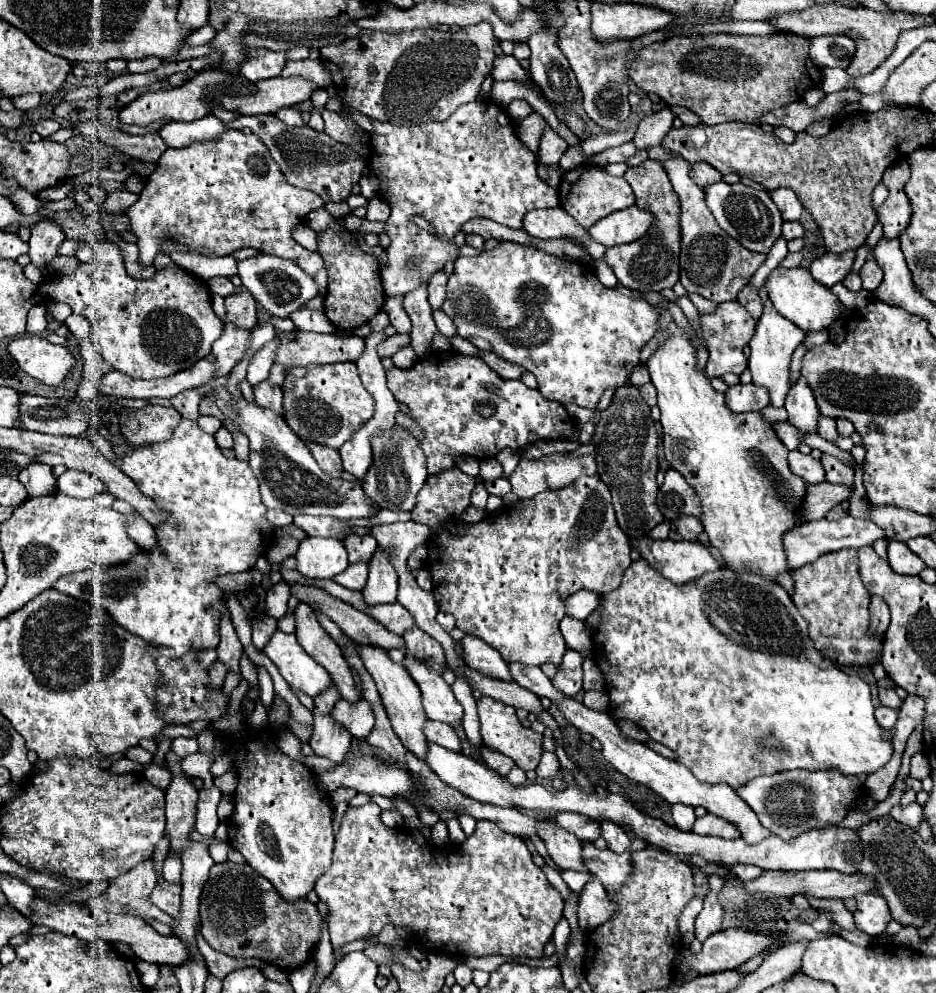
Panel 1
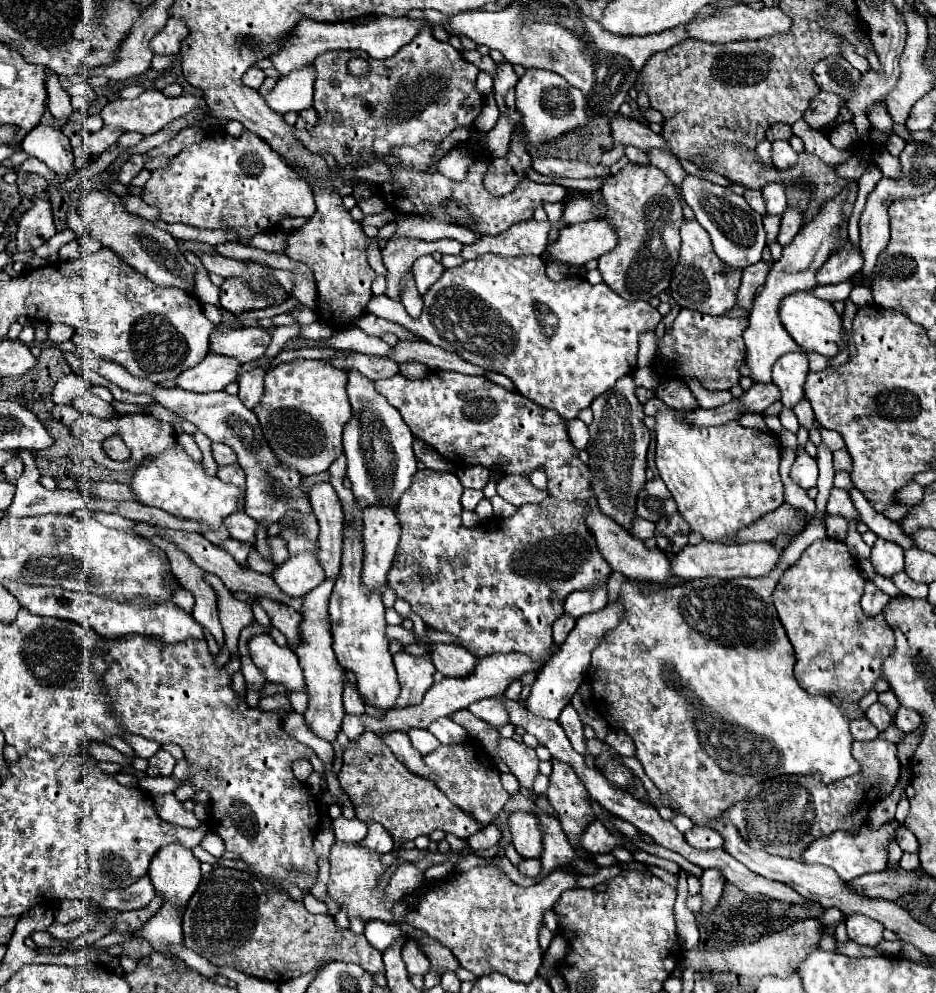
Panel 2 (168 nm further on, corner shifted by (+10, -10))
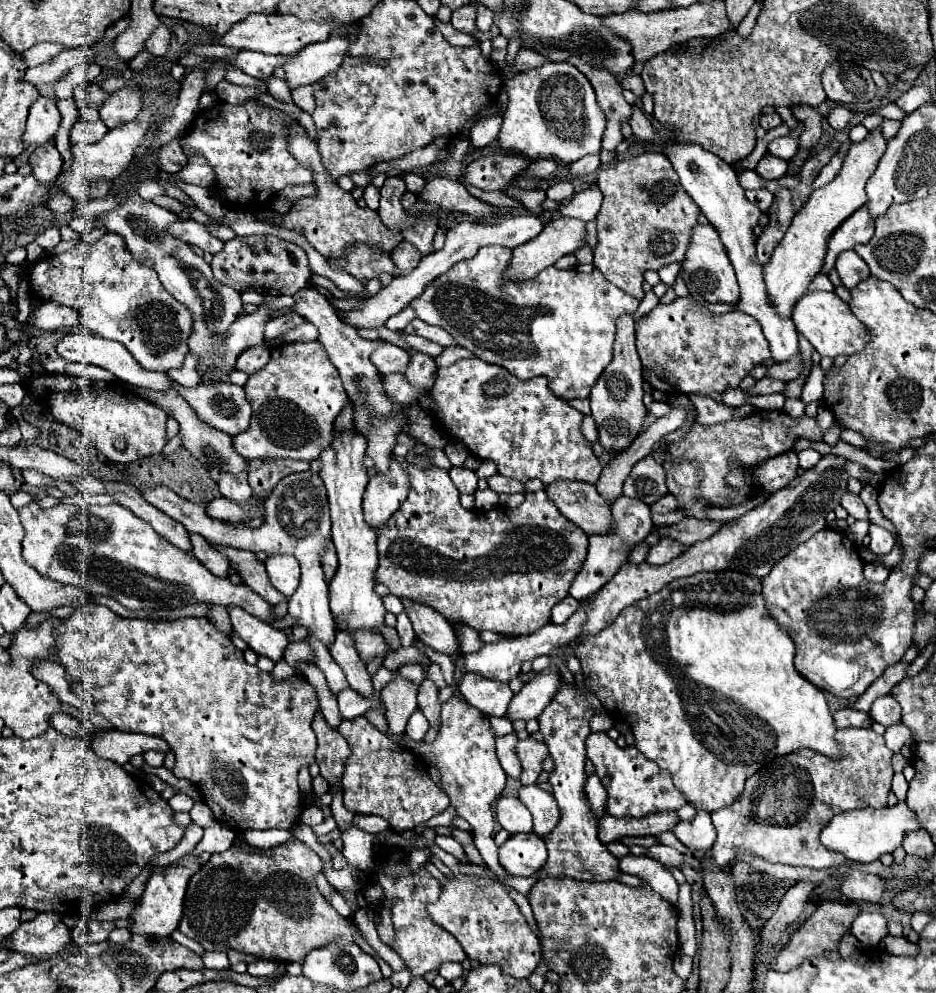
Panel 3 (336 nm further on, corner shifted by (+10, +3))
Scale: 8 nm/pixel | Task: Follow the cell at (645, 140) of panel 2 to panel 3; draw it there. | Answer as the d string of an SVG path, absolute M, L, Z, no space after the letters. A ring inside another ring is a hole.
M570 57L568 63L578 67L590 79L590 83L596 91L596 99L600 103L600 109L604 111L604 115L608 119L608 127L602 137L602 149L614 151L616 145L624 139L622 129L620 129L622 123L628 123L632 117L632 107L626 103L618 79L604 69L590 67L590 63L586 63L578 57Z

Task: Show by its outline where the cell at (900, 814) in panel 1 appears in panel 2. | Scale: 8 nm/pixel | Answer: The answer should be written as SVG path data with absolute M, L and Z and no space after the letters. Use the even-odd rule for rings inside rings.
M900 828L896 832L896 842L898 846L904 850L904 852L912 852L912 854L918 854L918 840L912 836L912 832L908 828Z

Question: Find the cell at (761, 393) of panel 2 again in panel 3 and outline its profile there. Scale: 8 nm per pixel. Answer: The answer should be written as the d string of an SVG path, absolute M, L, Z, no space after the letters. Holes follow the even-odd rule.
M796 355L796 357L792 357L792 359L786 361L786 363L774 363L774 365L768 369L768 375L766 375L766 377L770 377L770 379L780 379L780 381L788 383L788 381L796 379L796 377L800 375L800 371L802 371L802 357Z

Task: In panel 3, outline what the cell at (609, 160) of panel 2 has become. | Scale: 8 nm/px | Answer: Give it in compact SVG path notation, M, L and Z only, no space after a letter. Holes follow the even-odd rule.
M592 153L592 155L586 155L586 157L572 163L570 165L570 175L572 177L576 177L576 175L592 175L598 169L600 169L600 153Z

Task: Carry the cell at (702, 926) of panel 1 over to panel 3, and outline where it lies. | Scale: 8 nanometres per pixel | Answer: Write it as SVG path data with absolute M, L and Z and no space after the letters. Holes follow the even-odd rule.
M838 729L836 737L846 737L846 757L832 761L826 759L824 755L818 755L816 751L802 749L792 755L776 757L772 763L762 767L758 773L754 773L750 779L746 779L744 791L738 795L738 799L712 813L712 823L718 831L718 839L712 845L712 861L714 865L728 865L734 855L738 853L754 853L760 855L762 859L770 863L784 863L784 865L798 865L798 867L812 867L812 869L826 869L842 863L848 863L864 873L870 873L881 878L890 878L892 870L884 866L880 860L872 863L856 863L848 861L844 855L830 851L822 847L820 843L820 829L836 815L852 809L862 809L862 807L886 807L888 791L890 791L890 781L894 777L892 769L892 751L886 747L884 737L876 735L872 729Z

